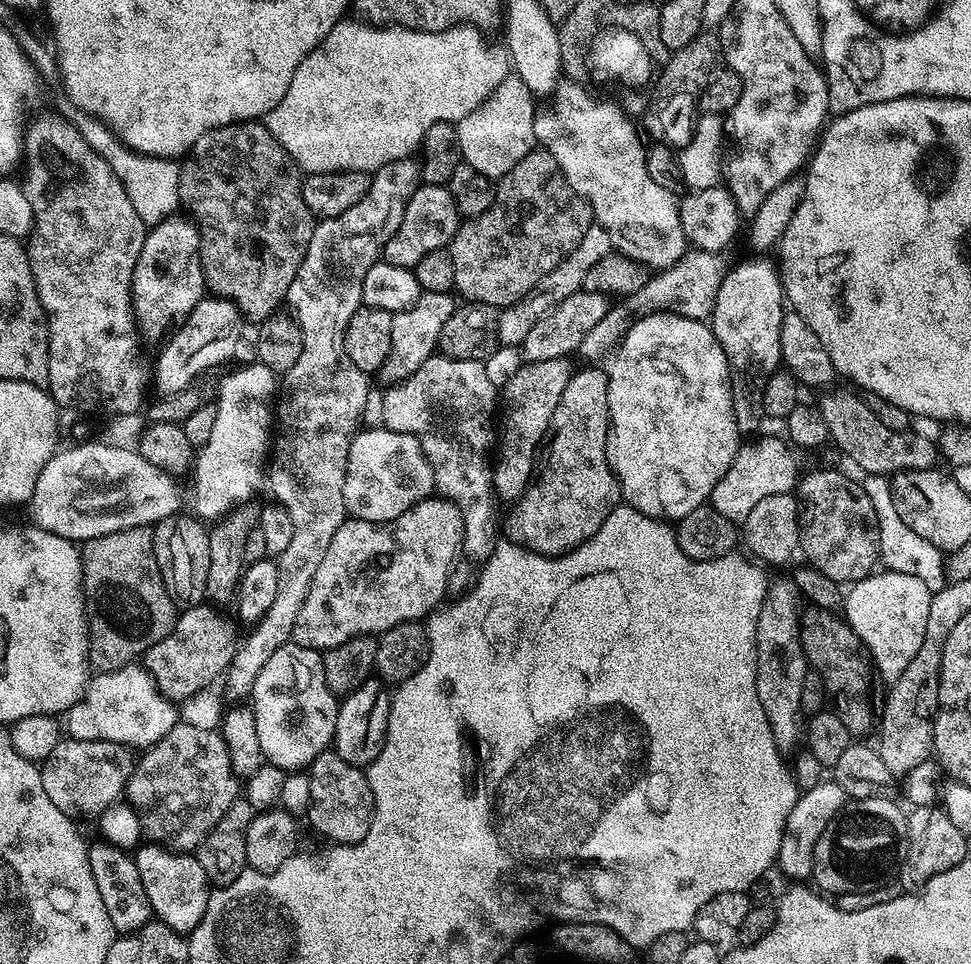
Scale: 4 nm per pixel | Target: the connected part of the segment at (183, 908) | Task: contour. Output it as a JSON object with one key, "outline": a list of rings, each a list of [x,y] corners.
{"outline":[[[144,842],[135,849],[134,859],[142,887],[152,907],[152,915],[181,934],[191,934],[206,912],[210,885],[195,855],[165,848],[163,844]]]}

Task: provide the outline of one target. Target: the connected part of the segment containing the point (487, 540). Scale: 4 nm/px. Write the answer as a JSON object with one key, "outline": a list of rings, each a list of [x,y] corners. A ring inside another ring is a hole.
{"outline":[[[433,354],[426,362],[422,362],[422,366],[418,366],[418,370],[414,370],[414,374],[410,374],[405,380],[393,383],[391,386],[383,389],[384,397],[382,398],[382,425],[385,428],[401,432],[402,434],[410,434],[416,436],[418,442],[422,446],[422,450],[426,454],[426,458],[432,464],[432,473],[434,474],[434,482],[436,483],[435,491],[441,497],[450,502],[454,502],[458,506],[458,510],[462,514],[462,522],[464,523],[464,542],[463,547],[466,552],[472,556],[480,556],[479,558],[487,558],[492,553],[492,547],[495,546],[498,539],[498,520],[496,524],[496,508],[498,500],[493,495],[492,473],[490,468],[490,454],[488,458],[488,447],[490,449],[494,444],[494,432],[492,436],[492,415],[498,412],[498,389],[492,385],[490,378],[486,378],[486,370],[483,363],[479,360],[455,360],[443,354]]]}

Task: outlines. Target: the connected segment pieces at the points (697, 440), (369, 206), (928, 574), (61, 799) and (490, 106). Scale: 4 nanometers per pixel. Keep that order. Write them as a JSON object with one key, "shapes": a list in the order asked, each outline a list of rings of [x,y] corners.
{"shapes":[[[[652,312],[634,320],[629,332],[611,357],[612,368],[608,373],[608,441],[606,442],[606,458],[612,473],[620,484],[623,503],[629,508],[636,508],[642,514],[652,516],[655,520],[679,522],[690,510],[698,510],[709,503],[709,496],[718,485],[719,480],[730,469],[736,452],[742,445],[742,434],[736,425],[732,409],[732,385],[728,378],[726,354],[712,333],[711,327],[703,320],[691,320],[676,315],[674,312]]],[[[415,159],[395,160],[382,166],[377,172],[371,173],[368,182],[368,196],[358,202],[358,206],[350,206],[346,214],[338,214],[329,220],[321,219],[310,238],[310,246],[306,250],[306,258],[302,258],[302,266],[298,266],[298,274],[294,282],[290,282],[290,290],[286,297],[291,315],[301,330],[304,349],[298,357],[294,368],[282,376],[282,387],[274,404],[274,416],[284,427],[284,436],[277,435],[274,447],[270,452],[270,463],[266,468],[266,484],[272,487],[275,503],[284,507],[290,514],[290,522],[294,522],[294,535],[290,546],[282,550],[278,557],[278,594],[266,610],[263,618],[251,629],[248,641],[239,645],[233,659],[228,680],[228,692],[232,698],[244,698],[249,695],[258,678],[262,674],[262,666],[270,662],[270,654],[292,639],[292,627],[298,618],[298,610],[302,610],[302,602],[306,602],[306,594],[310,590],[310,582],[314,578],[322,558],[326,558],[326,550],[334,539],[334,530],[342,526],[346,519],[344,510],[344,479],[346,478],[346,462],[350,454],[352,437],[358,431],[361,423],[360,415],[366,406],[366,398],[370,387],[369,373],[358,370],[350,362],[344,349],[344,335],[350,318],[361,308],[362,278],[366,278],[366,270],[381,259],[384,244],[398,230],[398,222],[402,222],[402,214],[406,214],[406,202],[421,185],[421,165]]],[[[865,475],[862,483],[870,502],[874,506],[876,525],[880,527],[880,559],[879,563],[889,572],[898,574],[910,574],[918,578],[922,586],[929,593],[938,591],[946,583],[946,556],[938,551],[926,538],[918,538],[902,518],[898,518],[898,510],[894,510],[894,498],[892,497],[892,485],[889,477]]],[[[62,738],[52,753],[42,761],[42,790],[46,790],[50,802],[54,802],[54,806],[58,806],[58,810],[67,816],[96,818],[125,795],[136,762],[133,749],[118,742]]],[[[515,74],[508,75],[478,110],[455,125],[459,159],[489,178],[499,178],[514,170],[514,166],[537,147],[534,122],[538,107],[535,103],[537,101],[528,87]]]]}

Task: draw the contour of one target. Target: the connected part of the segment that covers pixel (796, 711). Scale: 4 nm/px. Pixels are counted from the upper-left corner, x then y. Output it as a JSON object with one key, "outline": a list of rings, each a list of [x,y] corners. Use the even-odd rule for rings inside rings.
{"outline":[[[786,576],[776,581],[773,579],[764,596],[755,630],[755,690],[758,693],[758,702],[761,702],[762,710],[770,722],[775,745],[781,752],[792,749],[798,742],[799,734],[800,737],[802,734],[802,726],[801,723],[799,726],[798,720],[801,715],[802,684],[808,667],[800,646],[799,608],[800,598],[796,583]]]}

